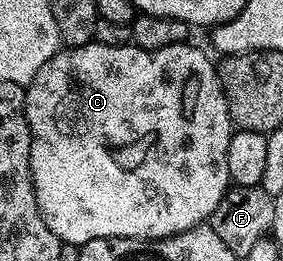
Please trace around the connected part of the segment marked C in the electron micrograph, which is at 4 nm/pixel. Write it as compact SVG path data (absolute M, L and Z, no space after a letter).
M90 42L79 46L78 48L62 47L55 55L42 66L35 74L35 78L25 88L25 117L27 118L27 126L31 130L31 154L29 155L29 165L31 166L31 178L33 179L33 189L35 190L35 202L41 211L43 222L47 222L47 226L51 230L51 234L55 234L61 239L62 244L83 245L91 242L95 238L135 238L136 240L162 240L168 236L179 234L183 230L191 230L192 228L204 225L206 221L212 217L213 211L219 206L219 202L225 197L225 193L231 187L231 181L227 174L227 145L230 144L231 138L235 131L235 125L231 114L227 110L227 98L225 91L221 88L221 77L215 64L212 64L203 53L197 48L192 48L192 43L186 42L176 44L175 46L163 46L163 50L143 50L136 44L130 42L123 46L103 46L96 42Z

